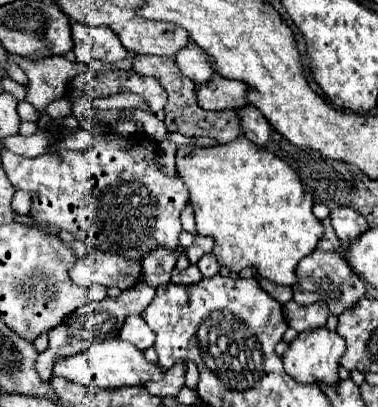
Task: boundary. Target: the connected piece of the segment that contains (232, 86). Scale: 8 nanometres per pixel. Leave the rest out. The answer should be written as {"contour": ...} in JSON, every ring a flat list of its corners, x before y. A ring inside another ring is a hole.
{"contour":[[219,74,213,76,207,84,197,88,199,106,205,110,225,110,225,108,243,108,247,106,247,84,239,80,229,80]]}

